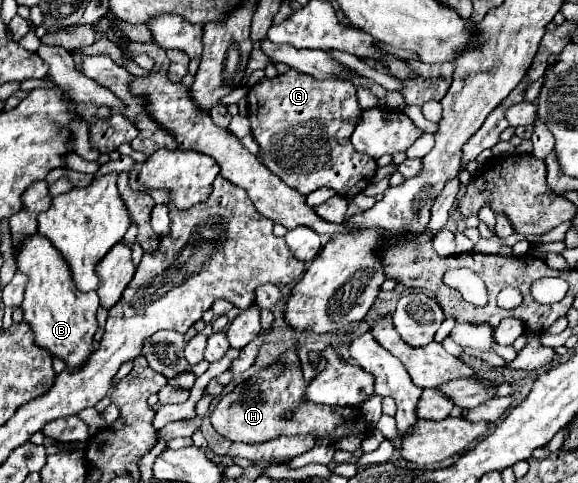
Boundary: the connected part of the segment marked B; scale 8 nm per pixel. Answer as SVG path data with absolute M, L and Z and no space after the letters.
M34 234L32 238L18 248L18 270L24 272L30 280L24 292L24 302L20 304L26 324L30 324L34 342L48 350L54 358L60 358L66 364L66 370L80 370L92 354L92 338L98 330L96 308L100 306L96 292L78 292L72 280L72 274L64 258L54 250L48 238Z

